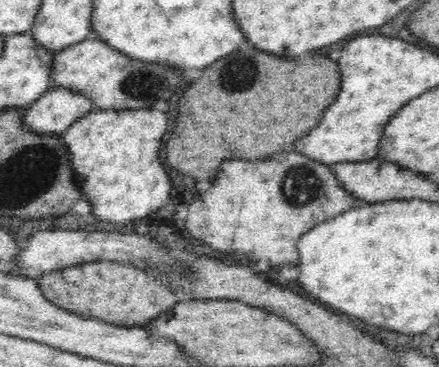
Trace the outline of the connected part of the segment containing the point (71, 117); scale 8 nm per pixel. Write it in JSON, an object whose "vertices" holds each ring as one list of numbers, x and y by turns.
{"vertices":[[53,85,24,112,24,123,37,133,61,136,79,118,95,110,86,93]]}

